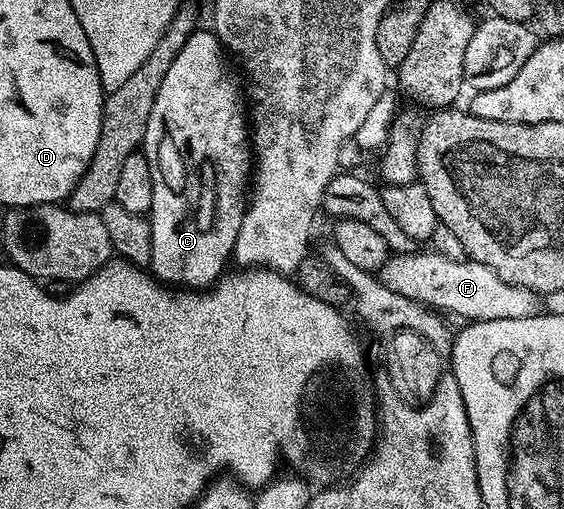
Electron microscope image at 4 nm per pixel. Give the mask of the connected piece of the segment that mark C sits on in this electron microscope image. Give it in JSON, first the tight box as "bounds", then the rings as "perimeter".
{"bounds":[142,29,254,288],"perimeter":[[[197,29],[186,40],[163,77],[146,125],[142,153],[150,164],[154,180],[154,200],[150,211],[150,270],[161,283],[176,288],[208,288],[225,273],[224,265],[233,257],[238,228],[242,228],[246,199],[250,194],[250,179],[254,174],[250,122],[246,117],[242,90],[236,87],[227,61],[226,51],[215,33],[211,29]]]}

